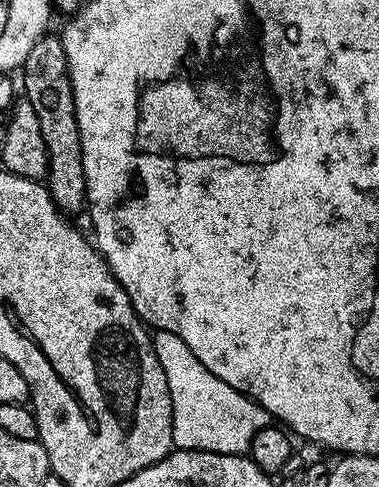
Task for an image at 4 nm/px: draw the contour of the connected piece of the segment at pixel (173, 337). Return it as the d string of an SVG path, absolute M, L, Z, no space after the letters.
M155 331L152 336L154 353L168 378L168 394L172 398L172 438L174 448L184 452L215 452L240 456L249 453L252 438L260 430L271 427L272 417L264 406L238 392L228 382L216 378L184 346L184 338L171 332Z

